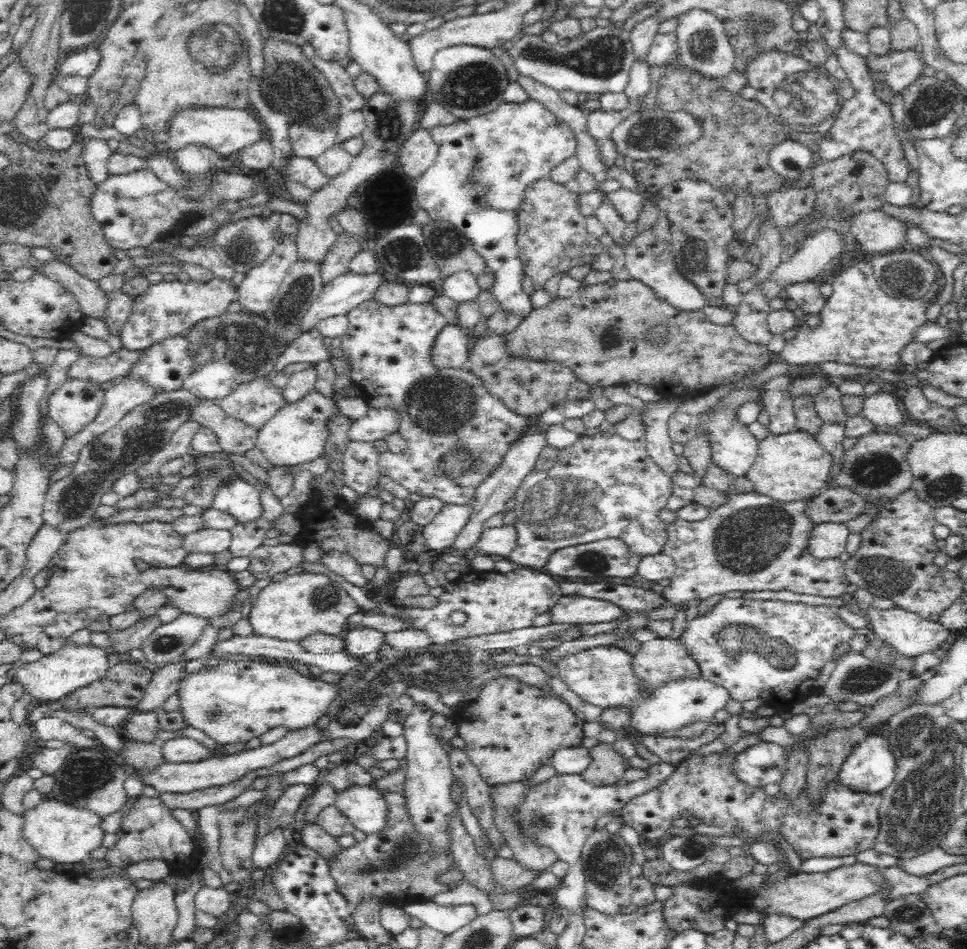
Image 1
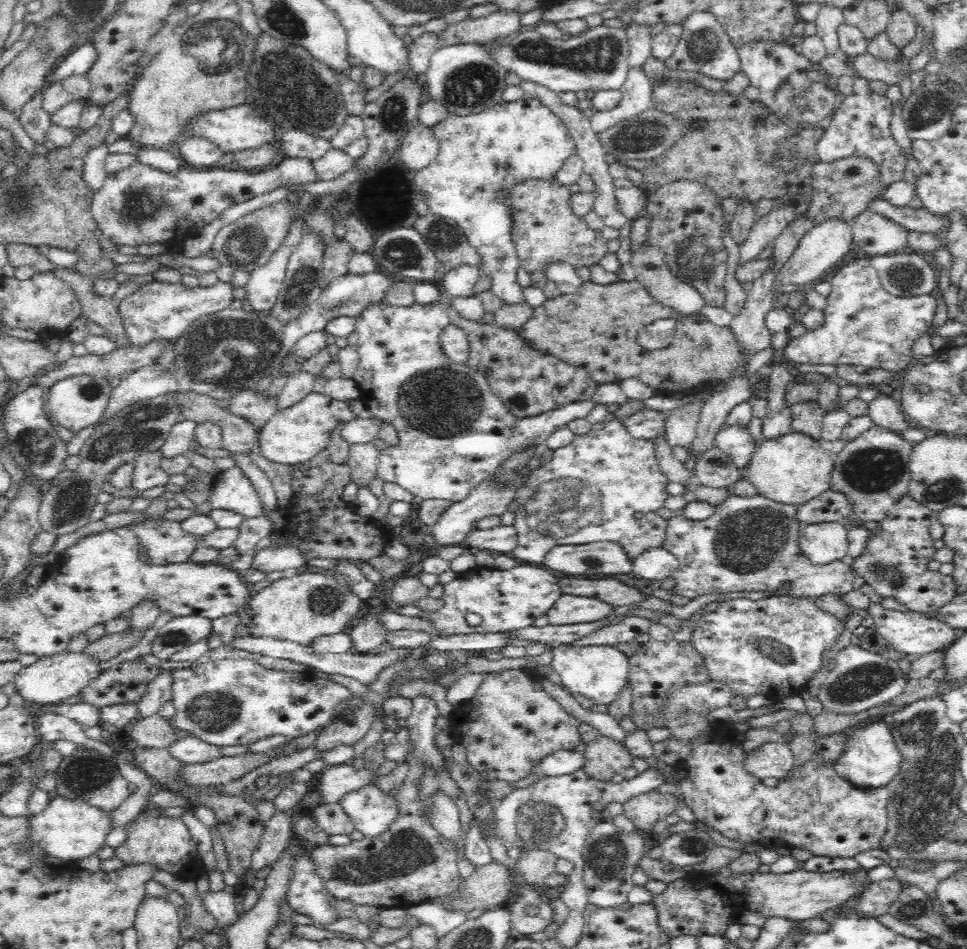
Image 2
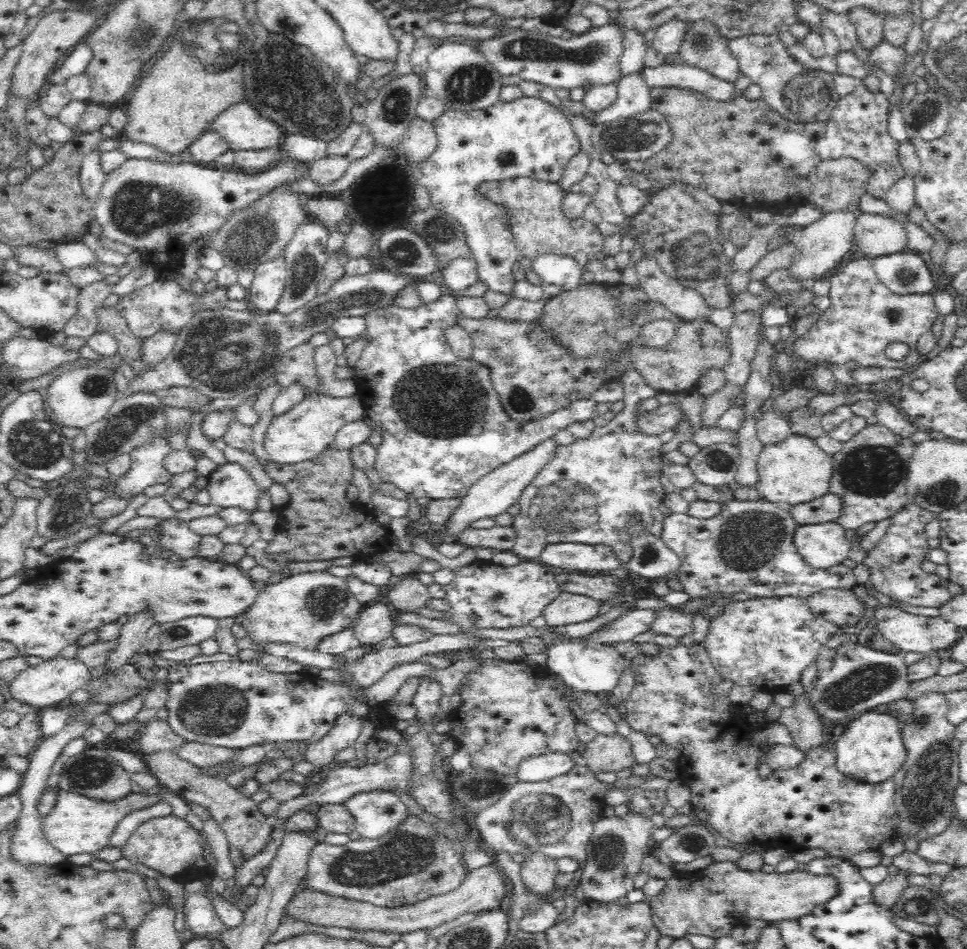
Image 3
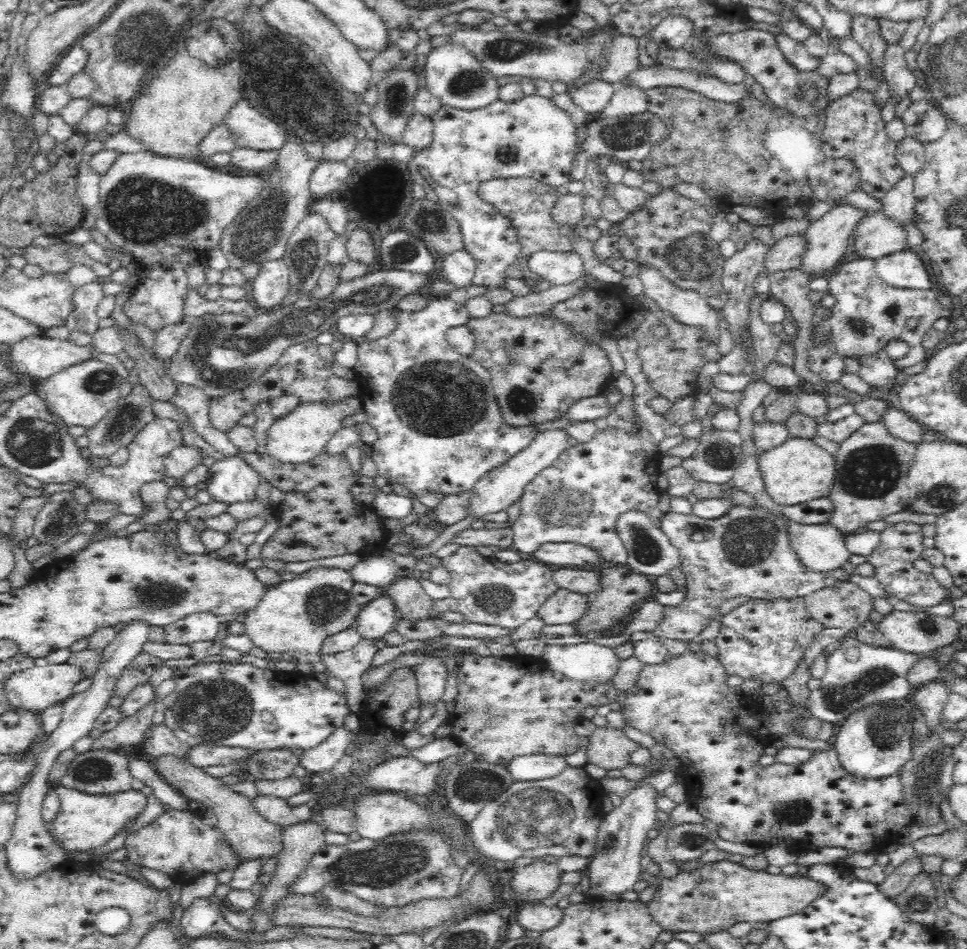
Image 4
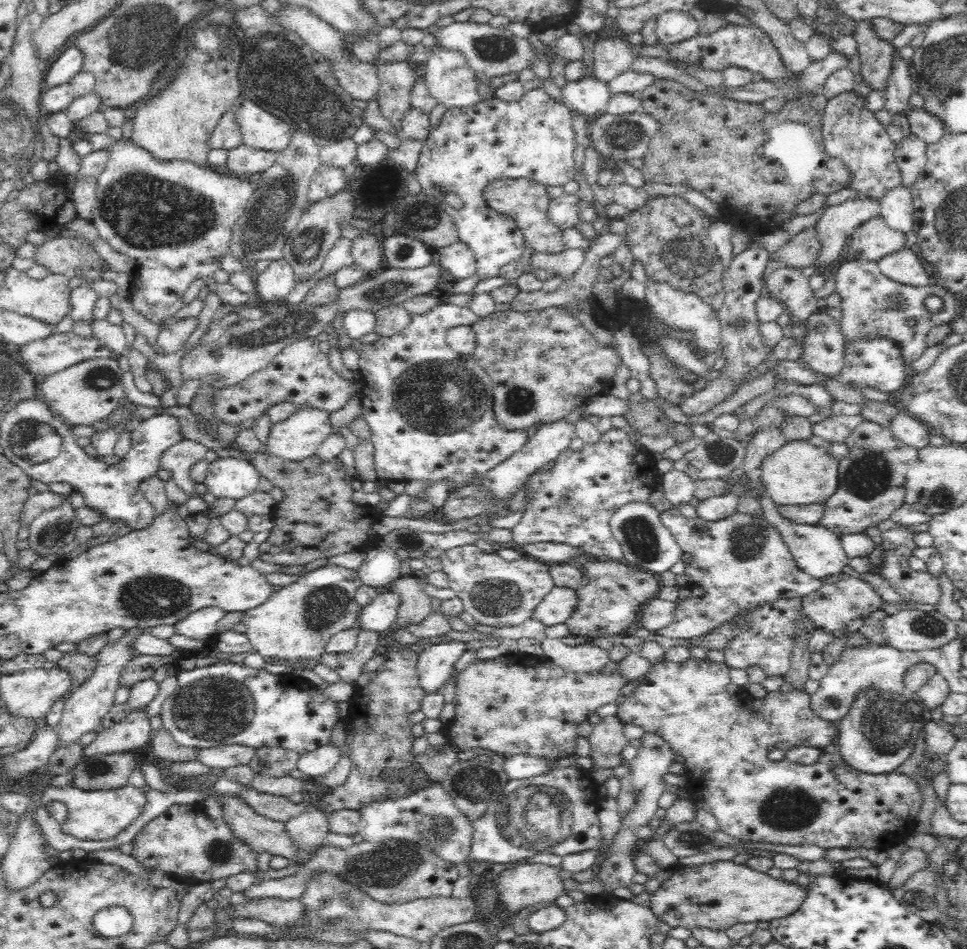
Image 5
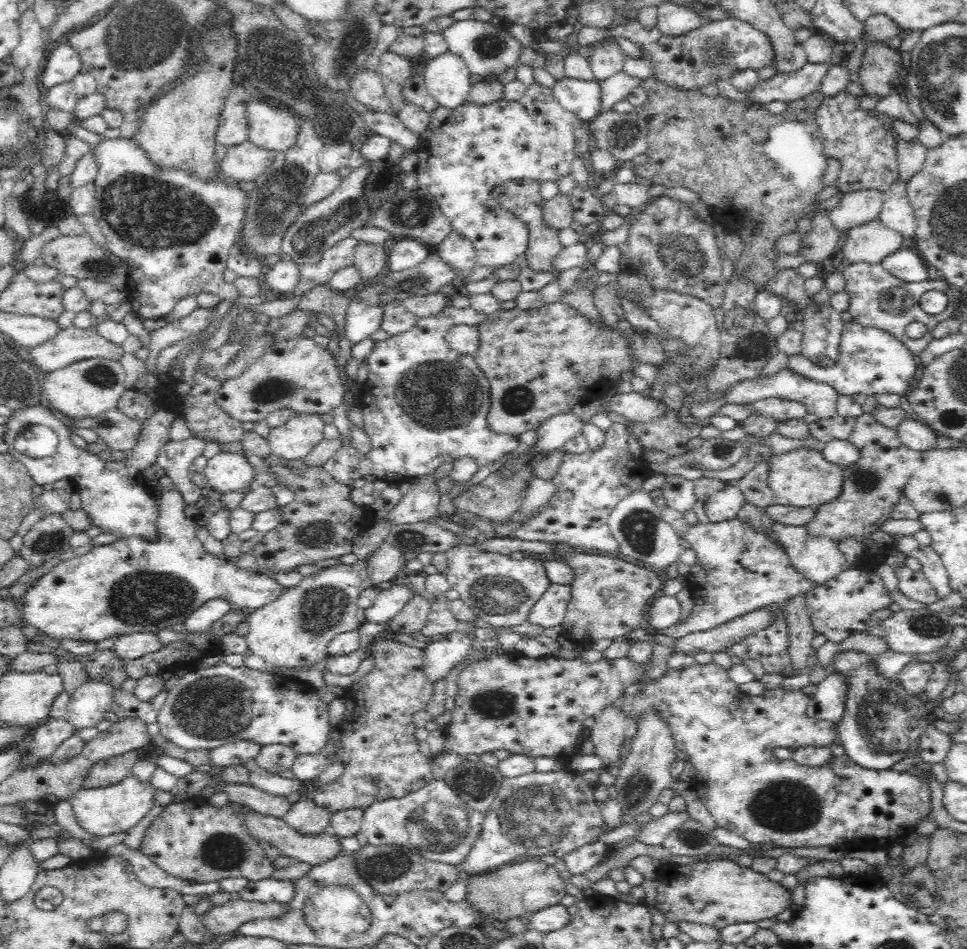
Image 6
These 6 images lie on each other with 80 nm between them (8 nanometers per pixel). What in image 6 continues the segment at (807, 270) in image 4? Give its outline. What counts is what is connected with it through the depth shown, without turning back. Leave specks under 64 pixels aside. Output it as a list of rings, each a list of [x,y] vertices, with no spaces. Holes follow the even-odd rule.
[[[872,190],[846,193],[838,205],[829,212],[830,223],[838,235],[848,233],[852,228],[879,217],[884,198],[885,194]]]

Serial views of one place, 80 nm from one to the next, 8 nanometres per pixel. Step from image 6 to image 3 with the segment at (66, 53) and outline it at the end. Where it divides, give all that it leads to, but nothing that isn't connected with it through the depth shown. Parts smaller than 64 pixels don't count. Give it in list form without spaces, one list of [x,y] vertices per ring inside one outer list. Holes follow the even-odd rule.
[[[80,42],[73,47],[48,78],[48,85],[66,83],[71,76],[78,76],[85,72],[92,60],[92,49],[86,42]]]

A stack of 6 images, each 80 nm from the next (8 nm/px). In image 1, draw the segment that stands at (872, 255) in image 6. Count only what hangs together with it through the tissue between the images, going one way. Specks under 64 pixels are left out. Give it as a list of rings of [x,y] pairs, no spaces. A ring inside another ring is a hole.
[[[881,209],[862,211],[851,220],[850,231],[865,252],[885,253],[907,246],[905,224]]]

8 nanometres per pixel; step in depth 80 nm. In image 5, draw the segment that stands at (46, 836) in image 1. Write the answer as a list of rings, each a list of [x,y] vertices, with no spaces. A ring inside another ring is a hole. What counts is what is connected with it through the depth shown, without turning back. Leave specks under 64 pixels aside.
[[[130,784],[118,790],[98,790],[98,792],[88,792],[70,786],[62,789],[46,786],[42,800],[44,805],[50,800],[60,800],[66,804],[66,820],[59,824],[61,831],[78,840],[87,841],[105,841],[117,836],[142,814],[146,804],[145,793]]]

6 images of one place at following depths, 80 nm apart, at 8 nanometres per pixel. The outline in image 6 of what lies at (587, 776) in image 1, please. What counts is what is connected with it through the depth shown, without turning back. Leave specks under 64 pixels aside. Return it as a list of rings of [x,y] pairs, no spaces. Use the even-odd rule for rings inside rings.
[[[608,706],[597,714],[591,724],[589,740],[594,745],[594,754],[602,759],[604,768],[620,763],[620,751],[626,740],[624,732],[630,724],[621,709]]]

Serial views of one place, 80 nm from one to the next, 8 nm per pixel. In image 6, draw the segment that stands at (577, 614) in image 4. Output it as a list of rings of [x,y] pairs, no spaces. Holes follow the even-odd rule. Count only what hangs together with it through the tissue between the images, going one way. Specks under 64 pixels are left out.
[[[551,584],[532,607],[527,616],[528,622],[544,626],[544,628],[562,624],[570,599],[570,585]]]

